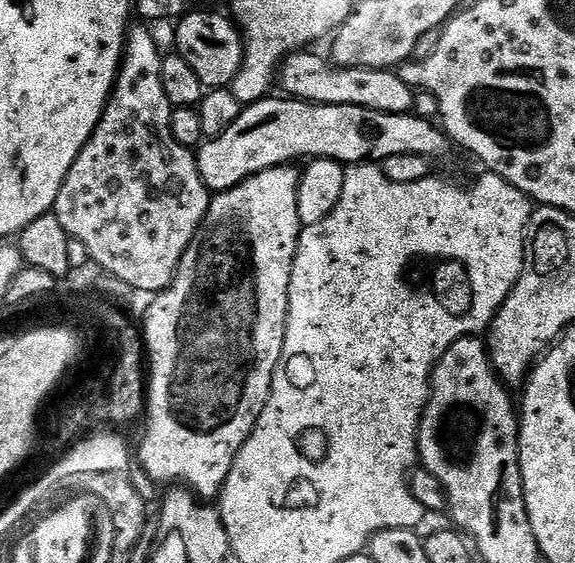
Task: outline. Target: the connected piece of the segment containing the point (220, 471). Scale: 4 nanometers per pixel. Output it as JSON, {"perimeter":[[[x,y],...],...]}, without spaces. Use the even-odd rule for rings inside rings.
{"perimeter":[[[287,164],[285,166],[273,166],[271,170],[265,170],[259,174],[254,175],[253,178],[248,178],[241,182],[239,186],[234,186],[230,190],[223,190],[215,193],[210,200],[210,207],[206,213],[206,221],[202,223],[202,227],[198,229],[198,234],[192,240],[190,247],[184,252],[184,256],[178,262],[178,271],[174,274],[172,284],[166,290],[162,290],[159,294],[153,295],[150,307],[146,310],[146,319],[143,320],[142,326],[140,322],[140,330],[144,335],[146,343],[146,361],[148,363],[148,385],[146,387],[146,408],[144,411],[144,419],[146,418],[146,435],[142,438],[142,447],[138,450],[138,458],[142,461],[142,466],[155,478],[158,482],[174,482],[170,484],[181,484],[183,487],[189,488],[199,499],[214,500],[222,493],[222,485],[226,483],[228,472],[232,468],[232,464],[236,460],[236,456],[240,452],[240,448],[245,444],[248,436],[254,430],[254,425],[258,422],[258,414],[266,406],[266,401],[270,395],[272,388],[272,380],[276,368],[282,359],[282,349],[284,348],[284,336],[286,335],[286,321],[288,320],[288,304],[290,303],[290,281],[292,280],[292,268],[294,267],[294,257],[298,251],[298,238],[301,236],[304,229],[301,218],[298,215],[298,184],[299,171],[294,171],[293,165]]]}

